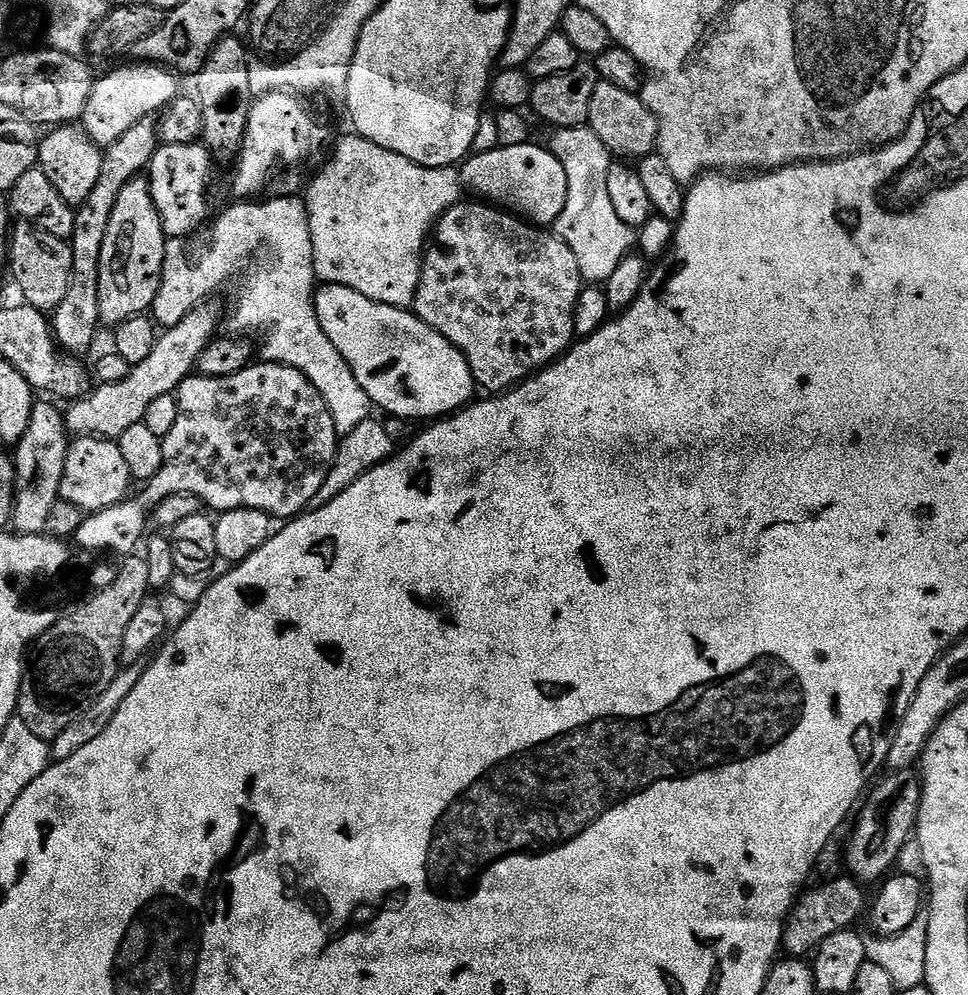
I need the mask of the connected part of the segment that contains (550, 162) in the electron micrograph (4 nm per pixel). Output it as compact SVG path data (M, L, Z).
M527 142L522 145L496 147L486 153L469 155L468 159L459 165L460 182L465 189L473 192L473 197L487 202L495 207L503 208L537 226L555 225L558 214L566 206L566 170L562 162L547 147Z

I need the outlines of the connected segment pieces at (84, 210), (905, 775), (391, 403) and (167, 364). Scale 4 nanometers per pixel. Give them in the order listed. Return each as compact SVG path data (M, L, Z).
M156 116L142 118L142 122L134 122L118 142L103 149L102 174L98 174L98 182L90 193L90 198L76 208L74 234L70 241L72 246L72 277L70 290L66 290L66 298L56 311L51 313L50 327L56 343L68 354L81 354L96 340L96 328L101 327L98 314L98 274L102 262L102 242L106 242L106 229L110 226L110 214L114 214L114 205L118 203L118 194L122 194L122 186L134 177L141 175L154 158L160 143L160 129Z
M915 771L892 772L873 790L867 793L856 829L848 840L848 868L851 879L861 885L875 885L893 871L900 851L907 846L916 826L916 814L920 809L920 778Z
M326 284L315 289L317 322L338 353L349 364L357 384L369 395L377 409L389 412L400 420L424 420L432 422L459 412L473 403L478 389L470 366L452 343L438 330L426 326L416 317L415 311L407 308L386 306L374 302L346 286Z
M208 302L199 304L197 308L190 310L190 314L186 314L186 318L182 318L182 322L178 322L172 328L164 328L157 335L154 350L150 350L150 355L144 361L131 365L131 372L126 378L122 378L120 382L101 383L97 387L97 392L96 389L89 391L88 395L71 401L66 408L69 433L75 434L77 437L103 436L105 440L116 440L122 434L126 434L126 430L130 430L130 426L142 424L146 410L156 399L173 395L179 389L180 383L187 376L196 372L198 358L202 354L202 350L206 350L208 343L217 335L216 327L220 324L219 314L210 305L211 303Z

